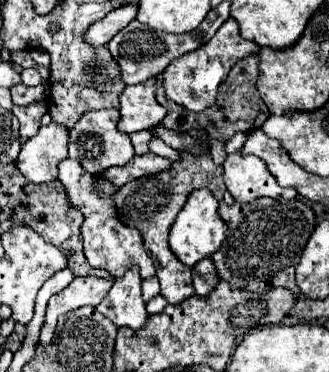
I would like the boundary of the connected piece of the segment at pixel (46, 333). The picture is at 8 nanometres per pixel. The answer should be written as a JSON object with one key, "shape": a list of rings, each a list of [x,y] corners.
{"shape":[[[75,277],[63,291],[53,295],[47,305],[47,317],[41,327],[41,345],[49,345],[53,339],[53,331],[57,325],[57,319],[73,309],[91,305],[97,307],[105,295],[109,293],[113,285],[113,279],[101,279],[101,277]]]}

